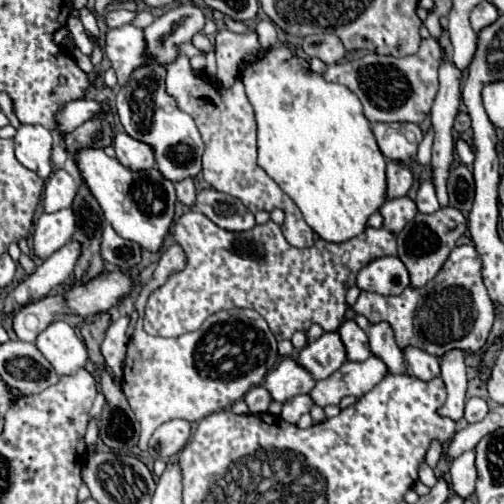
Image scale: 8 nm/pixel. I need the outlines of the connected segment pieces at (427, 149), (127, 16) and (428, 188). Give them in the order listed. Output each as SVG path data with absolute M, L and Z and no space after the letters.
M432 127L425 133L423 141L419 143L419 151L417 151L417 161L421 165L429 165L431 163L431 145L433 145L434 131Z
M115 9L111 13L105 15L105 23L107 27L123 27L127 23L131 23L131 19L135 17L133 11L125 11L125 9Z
M431 179L421 181L415 203L417 203L421 213L433 213L433 211L437 211L441 207L439 201L437 201L437 195L435 195L435 185L433 185Z

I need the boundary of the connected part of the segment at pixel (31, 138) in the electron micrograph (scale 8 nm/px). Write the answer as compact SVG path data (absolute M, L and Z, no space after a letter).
M21 125L15 135L19 163L47 179L51 175L51 131L41 125Z

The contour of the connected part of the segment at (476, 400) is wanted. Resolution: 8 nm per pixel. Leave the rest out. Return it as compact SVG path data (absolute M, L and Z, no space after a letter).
M471 397L471 399L465 403L465 419L467 419L469 423L481 421L487 413L489 413L489 405L487 405L487 401L481 399L481 397Z

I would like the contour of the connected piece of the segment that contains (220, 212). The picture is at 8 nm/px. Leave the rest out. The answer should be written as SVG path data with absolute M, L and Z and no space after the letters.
M213 187L197 193L195 211L201 211L217 227L227 231L247 231L255 227L253 213L237 197L215 191Z

